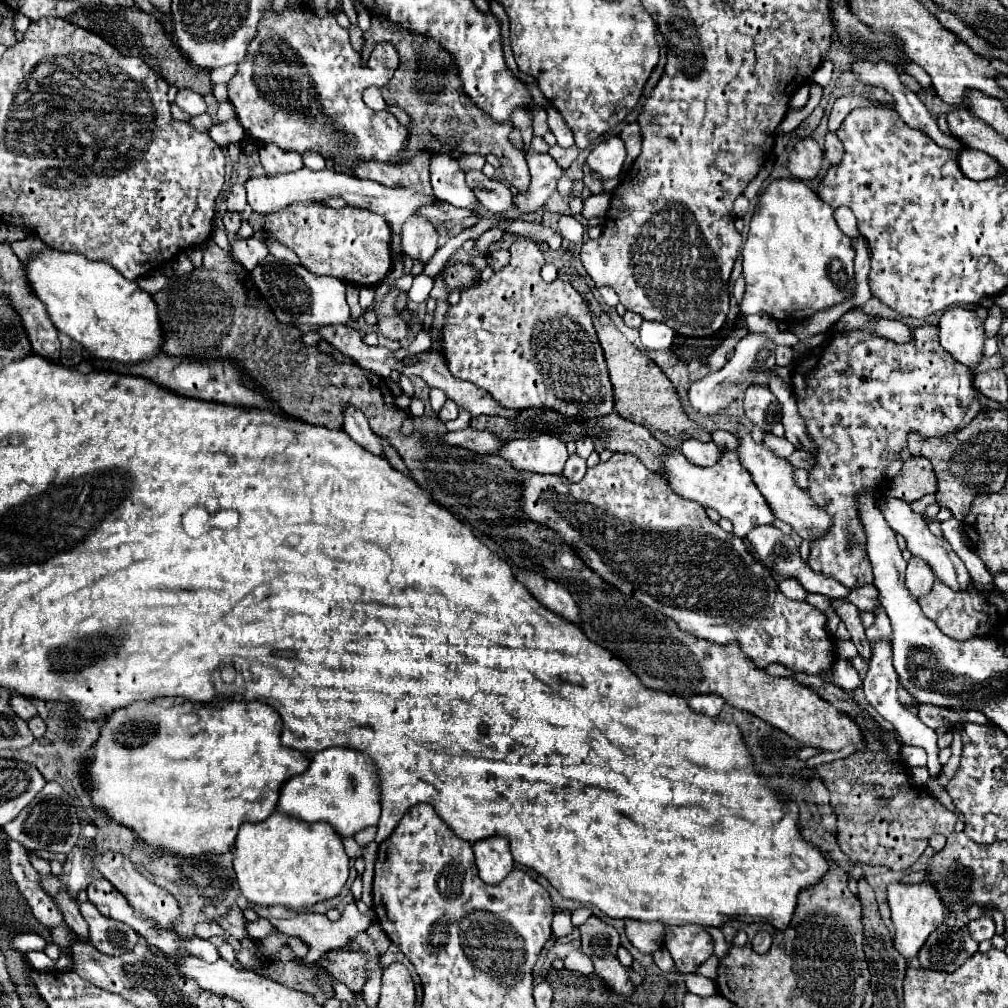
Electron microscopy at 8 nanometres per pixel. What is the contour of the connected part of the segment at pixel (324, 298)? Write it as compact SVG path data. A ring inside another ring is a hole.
M273 255L263 259L263 265L257 265L251 271L255 287L267 299L281 323L325 327L325 325L347 325L351 319L349 305L345 301L345 283L329 275L313 275L303 265L287 265Z

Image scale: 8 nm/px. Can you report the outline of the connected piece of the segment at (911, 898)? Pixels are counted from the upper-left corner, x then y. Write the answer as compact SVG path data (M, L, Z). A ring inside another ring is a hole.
M899 881L889 883L887 899L891 907L891 919L895 923L895 949L903 957L915 957L929 933L933 933L947 917L947 909L943 907L943 899L939 897L935 885L931 881L921 881L913 885L905 885Z

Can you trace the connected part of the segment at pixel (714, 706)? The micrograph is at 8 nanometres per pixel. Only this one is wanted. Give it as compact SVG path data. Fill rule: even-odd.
M693 695L689 699L689 707L695 711L695 713L701 713L701 715L709 715L709 717L715 717L721 713L721 707L723 707L723 697L719 695Z

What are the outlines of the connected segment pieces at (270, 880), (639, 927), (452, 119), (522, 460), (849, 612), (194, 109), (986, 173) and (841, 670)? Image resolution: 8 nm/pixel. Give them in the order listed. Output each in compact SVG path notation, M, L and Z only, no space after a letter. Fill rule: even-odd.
M275 811L261 823L241 825L235 843L233 869L247 901L299 911L341 893L349 877L349 857L331 823L307 823Z
M625 921L627 939L641 953L653 953L661 947L663 925L661 923L641 923L641 921Z
M373 13L371 27L363 33L361 55L365 61L371 55L371 47L375 47L381 41L389 41L399 53L399 67L393 79L381 91L387 105L397 105L411 117L411 125L407 127L407 153L403 153L405 161L421 151L429 153L429 157L445 153L453 159L459 159L463 153L491 153L501 161L507 181L513 187L517 187L519 193L527 191L531 177L525 155L519 149L515 149L509 141L513 125L499 125L497 121L491 121L487 113L473 105L471 97L463 93L459 71L455 69L455 61L451 61L449 53L441 45L435 45L435 41L419 37L419 33L403 33L403 29L387 25L387 17L375 17Z
M551 435L509 441L497 455L509 459L521 471L541 475L559 475L569 457L565 443Z
M833 599L831 603L833 603L833 609L837 611L837 615L841 617L841 621L845 623L845 627L849 629L851 641L855 643L861 659L871 659L871 645L869 645L869 641L865 637L865 627L863 627L863 623L859 619L857 607L851 605L851 603L845 603L841 599Z
M181 89L181 91L177 93L177 97L175 97L175 103L177 103L183 111L187 111L191 117L201 115L201 113L207 111L207 103L205 103L203 95L199 95L199 93L191 91L191 89Z
M975 149L959 151L959 169L963 169L963 175L971 177L973 181L995 177L999 173L999 167L1001 165L993 157L987 157L987 153L979 153Z
M837 659L833 665L833 671L835 671L835 685L845 691L853 691L863 685L857 669L845 659Z

